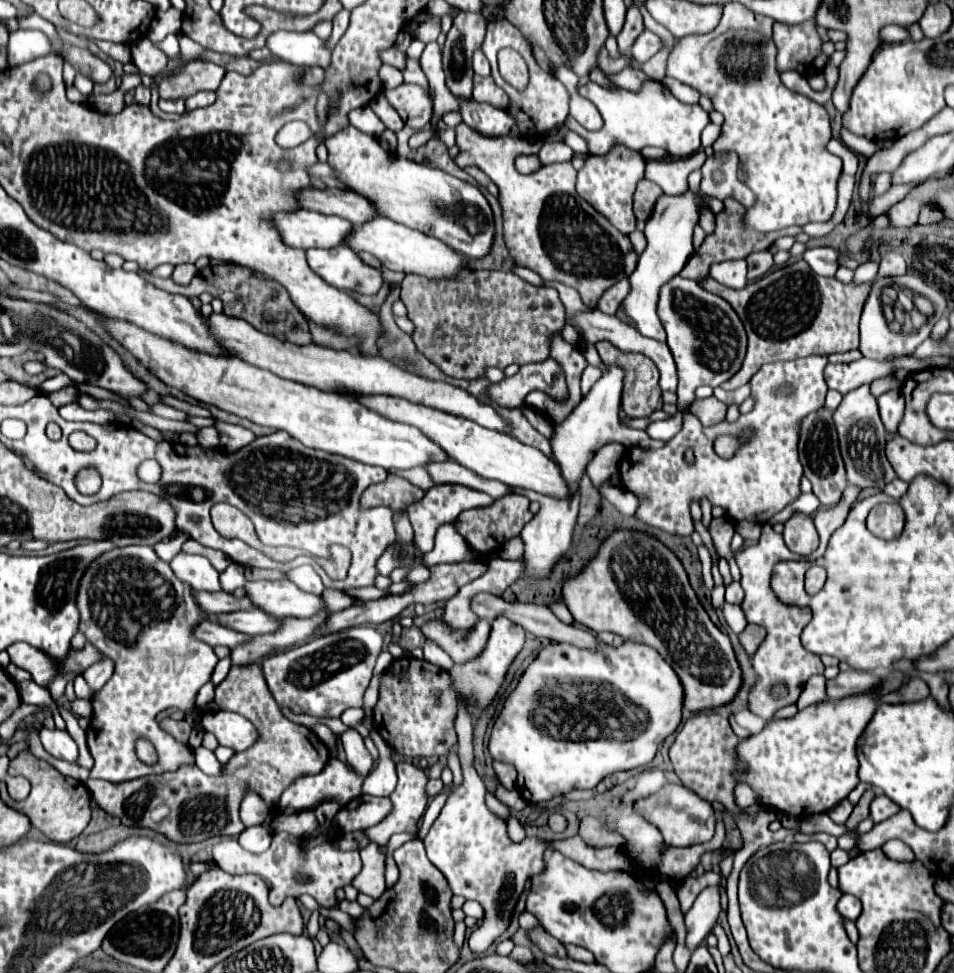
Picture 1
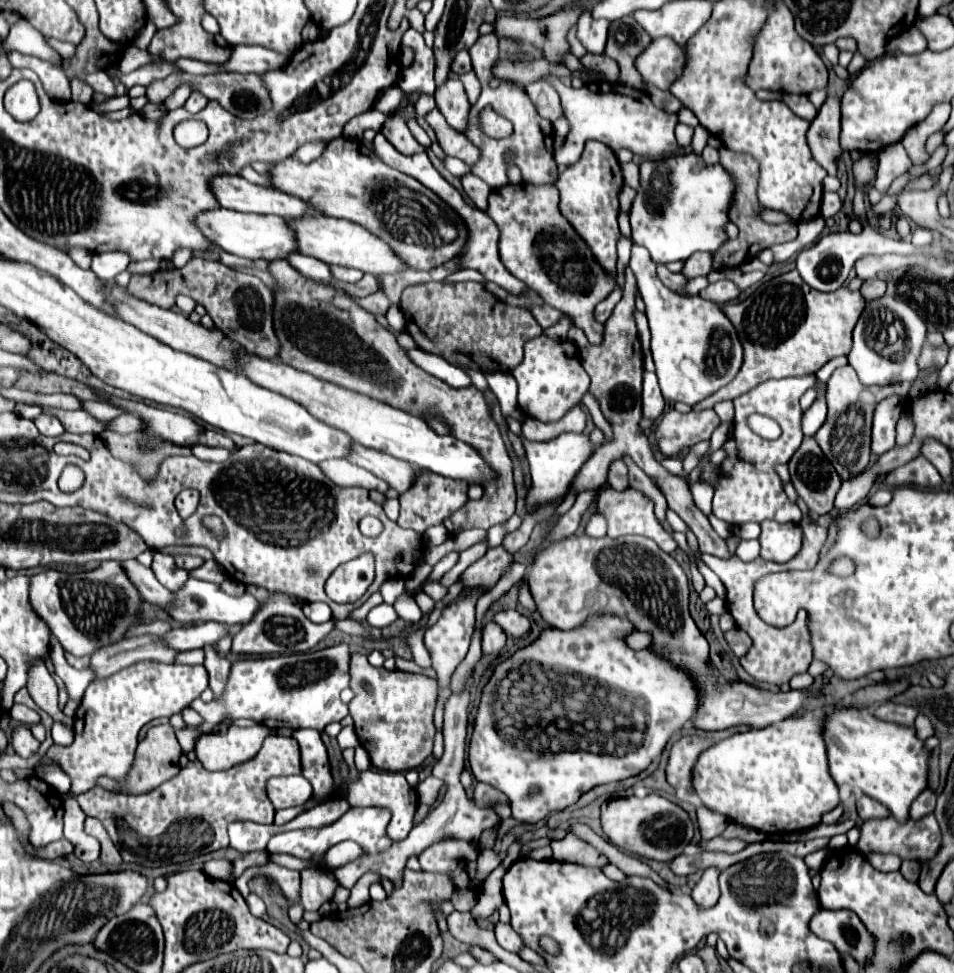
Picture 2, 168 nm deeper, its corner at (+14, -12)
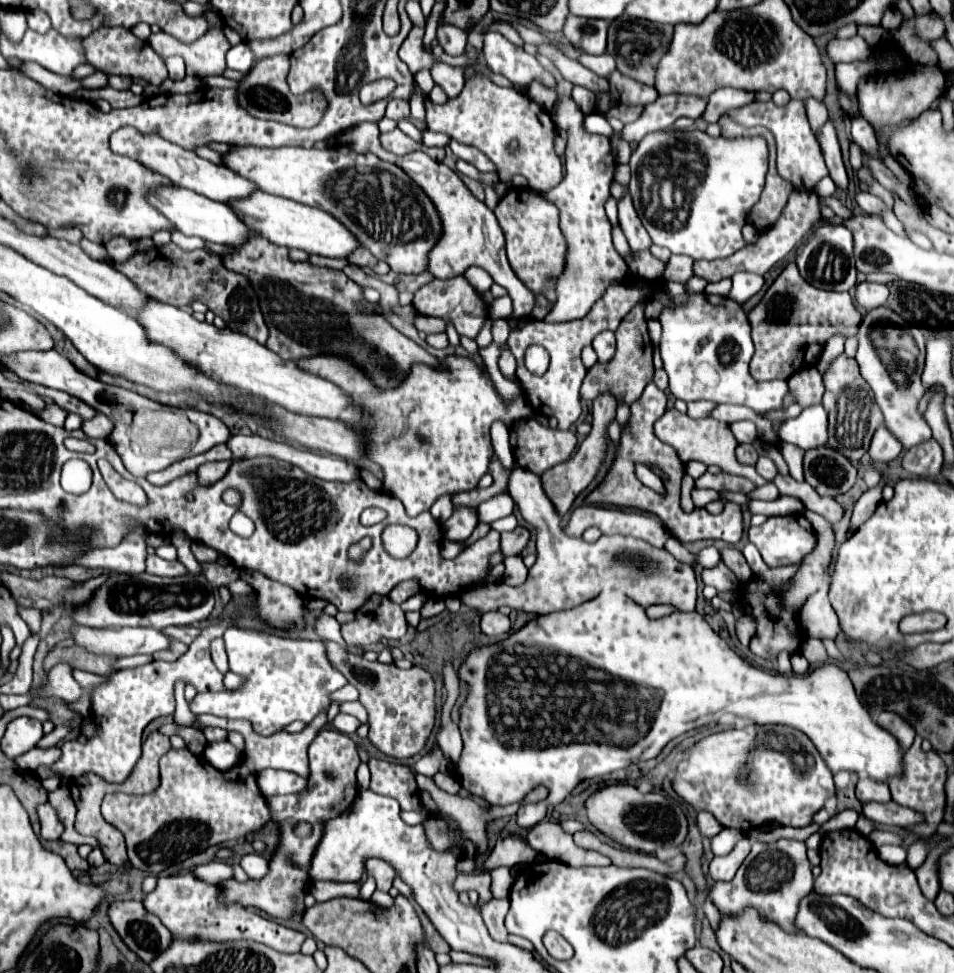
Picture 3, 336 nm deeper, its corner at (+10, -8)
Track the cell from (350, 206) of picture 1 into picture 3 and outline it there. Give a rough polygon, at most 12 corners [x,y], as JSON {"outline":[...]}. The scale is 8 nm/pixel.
{"outline":[[118,129],[110,147],[220,203],[258,185],[160,137]]}

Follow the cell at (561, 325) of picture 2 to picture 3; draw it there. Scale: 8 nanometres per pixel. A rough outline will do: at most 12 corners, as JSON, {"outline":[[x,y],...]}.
{"outline":[[554,99],[566,175],[542,193],[560,209],[568,269],[546,323],[582,319],[628,277],[604,213],[616,161]]}

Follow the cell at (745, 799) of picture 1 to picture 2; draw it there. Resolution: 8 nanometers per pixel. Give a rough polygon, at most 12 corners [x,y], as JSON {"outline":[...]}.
{"outline":[[698,807],[698,827],[702,839],[722,835],[728,819]]}

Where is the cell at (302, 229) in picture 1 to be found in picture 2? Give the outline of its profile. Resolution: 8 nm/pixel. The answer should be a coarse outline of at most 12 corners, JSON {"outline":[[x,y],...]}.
{"outline":[[210,209],[196,227],[238,257],[274,261],[298,251],[276,215]]}

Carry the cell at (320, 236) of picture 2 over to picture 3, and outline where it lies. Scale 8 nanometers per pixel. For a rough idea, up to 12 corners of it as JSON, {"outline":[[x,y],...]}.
{"outline":[[264,191],[232,207],[274,245],[348,259],[362,247],[318,207]]}

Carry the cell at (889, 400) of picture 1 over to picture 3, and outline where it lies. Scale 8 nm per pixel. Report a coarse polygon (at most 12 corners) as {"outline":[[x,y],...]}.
{"outline":[[886,425],[874,433],[868,453],[876,463],[888,463],[902,445]]}

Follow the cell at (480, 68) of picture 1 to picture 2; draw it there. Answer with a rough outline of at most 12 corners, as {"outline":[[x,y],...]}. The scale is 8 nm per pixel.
{"outline":[[468,51],[456,53],[452,61],[454,73],[466,73],[472,69]]}

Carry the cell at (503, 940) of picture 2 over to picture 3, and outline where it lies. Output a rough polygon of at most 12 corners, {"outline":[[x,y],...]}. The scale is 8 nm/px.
{"outline":[[490,899],[482,907],[484,923],[494,941],[508,941],[504,917],[508,899]]}

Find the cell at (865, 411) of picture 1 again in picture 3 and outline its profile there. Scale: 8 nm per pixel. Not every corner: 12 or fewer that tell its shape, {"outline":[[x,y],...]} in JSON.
{"outline":[[854,359],[824,375],[828,447],[858,463],[884,421]]}

